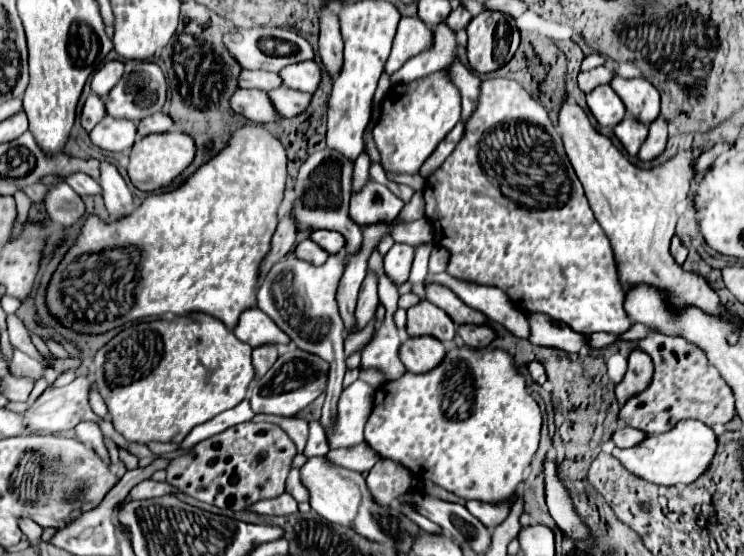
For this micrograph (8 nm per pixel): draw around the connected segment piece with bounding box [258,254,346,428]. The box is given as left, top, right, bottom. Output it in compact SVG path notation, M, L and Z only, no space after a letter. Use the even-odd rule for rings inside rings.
M344 254L330 256L326 264L312 266L294 256L286 256L272 266L266 274L260 290L258 290L258 308L268 314L276 326L302 350L310 354L318 354L324 362L328 362L328 384L326 384L326 402L322 408L322 426L332 426L334 410L338 396L342 392L342 378L346 372L346 354L342 348L344 342L344 324L338 314L338 306L334 300L338 280L344 270Z

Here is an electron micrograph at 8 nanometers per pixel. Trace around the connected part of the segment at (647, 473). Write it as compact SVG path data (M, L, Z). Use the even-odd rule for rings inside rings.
M682 420L674 430L666 434L652 434L646 436L638 446L632 448L614 448L612 454L630 470L630 474L644 478L646 482L658 486L676 486L676 484L690 484L694 482L710 464L716 450L716 434L698 420Z

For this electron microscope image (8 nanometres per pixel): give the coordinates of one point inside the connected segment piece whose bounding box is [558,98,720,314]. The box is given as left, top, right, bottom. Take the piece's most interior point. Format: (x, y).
(637, 208)

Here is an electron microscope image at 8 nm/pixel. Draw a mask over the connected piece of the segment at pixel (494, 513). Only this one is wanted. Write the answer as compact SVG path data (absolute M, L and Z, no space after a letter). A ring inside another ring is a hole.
M520 490L514 492L514 498L510 498L510 502L496 502L496 504L488 504L488 502L480 502L480 500L468 500L466 508L470 510L470 514L474 514L486 528L494 528L498 524L502 524L506 520L506 516L510 514L516 498L520 496Z

